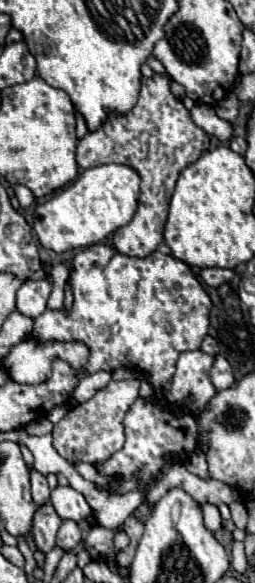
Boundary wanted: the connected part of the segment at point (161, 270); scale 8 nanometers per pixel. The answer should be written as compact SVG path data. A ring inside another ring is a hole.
M96 244L80 250L74 256L74 270L70 272L70 284L74 290L74 306L72 310L46 310L34 322L34 336L42 340L80 340L90 348L90 360L86 366L86 374L106 370L114 372L118 368L134 368L142 370L148 376L148 382L154 388L166 388L174 376L176 360L180 352L198 350L204 334L208 334L208 312L210 298L192 276L190 268L168 256L160 250L152 252L146 258L128 258L118 254L114 248Z

